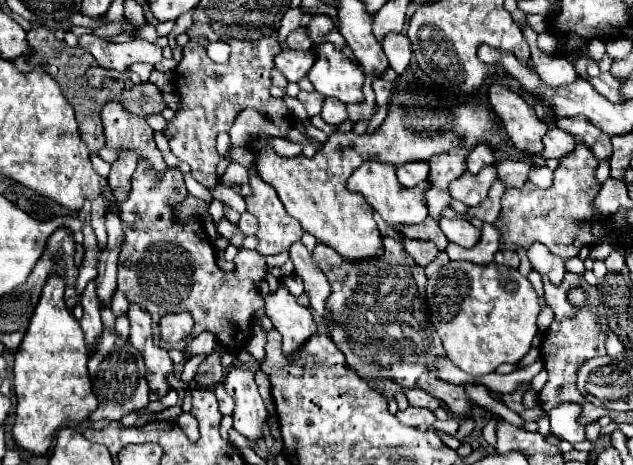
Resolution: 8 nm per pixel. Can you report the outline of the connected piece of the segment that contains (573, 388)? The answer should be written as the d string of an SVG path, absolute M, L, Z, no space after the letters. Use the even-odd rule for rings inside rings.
M565 272L565 278L561 284L553 284L551 280L543 278L543 284L545 284L545 300L547 304L551 306L551 310L555 312L555 320L551 322L547 334L543 336L543 342L541 342L541 360L549 372L549 380L547 384L541 388L539 392L539 400L541 400L541 408L543 410L549 410L553 406L559 406L563 402L577 402L581 406L587 404L587 400L583 400L581 392L577 390L577 384L575 384L575 376L579 372L579 366L583 366L585 360L589 358L595 358L595 356L603 356L605 354L605 342L607 342L607 334L601 330L601 324L599 322L605 322L605 306L601 304L601 294L597 290L597 286L591 286L583 280L581 274L573 274L573 272ZM571 286L581 286L589 292L589 298L591 298L591 304L583 310L577 310L573 308L569 302L567 302L567 290Z

